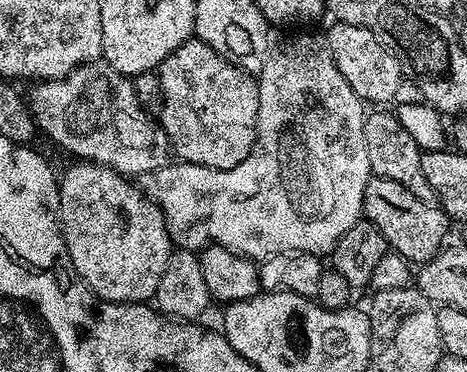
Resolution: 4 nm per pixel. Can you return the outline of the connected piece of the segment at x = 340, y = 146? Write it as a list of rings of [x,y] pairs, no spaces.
[[[295,35],[288,43],[283,43],[279,48],[272,50],[263,62],[262,71],[258,72],[257,82],[259,84],[259,137],[255,140],[255,147],[241,165],[237,165],[229,171],[217,171],[208,167],[193,165],[192,163],[176,162],[168,166],[165,171],[167,175],[167,192],[158,196],[157,202],[163,208],[163,216],[167,222],[167,232],[171,235],[171,242],[176,248],[184,251],[198,252],[208,245],[224,247],[235,255],[243,255],[252,261],[272,259],[275,255],[290,255],[302,253],[316,257],[326,256],[334,251],[337,241],[349,230],[354,223],[360,222],[363,215],[363,198],[366,195],[367,183],[373,178],[371,166],[369,165],[369,153],[365,149],[365,104],[363,100],[349,89],[345,77],[337,69],[333,61],[331,48],[327,46],[322,38],[315,35]]]

